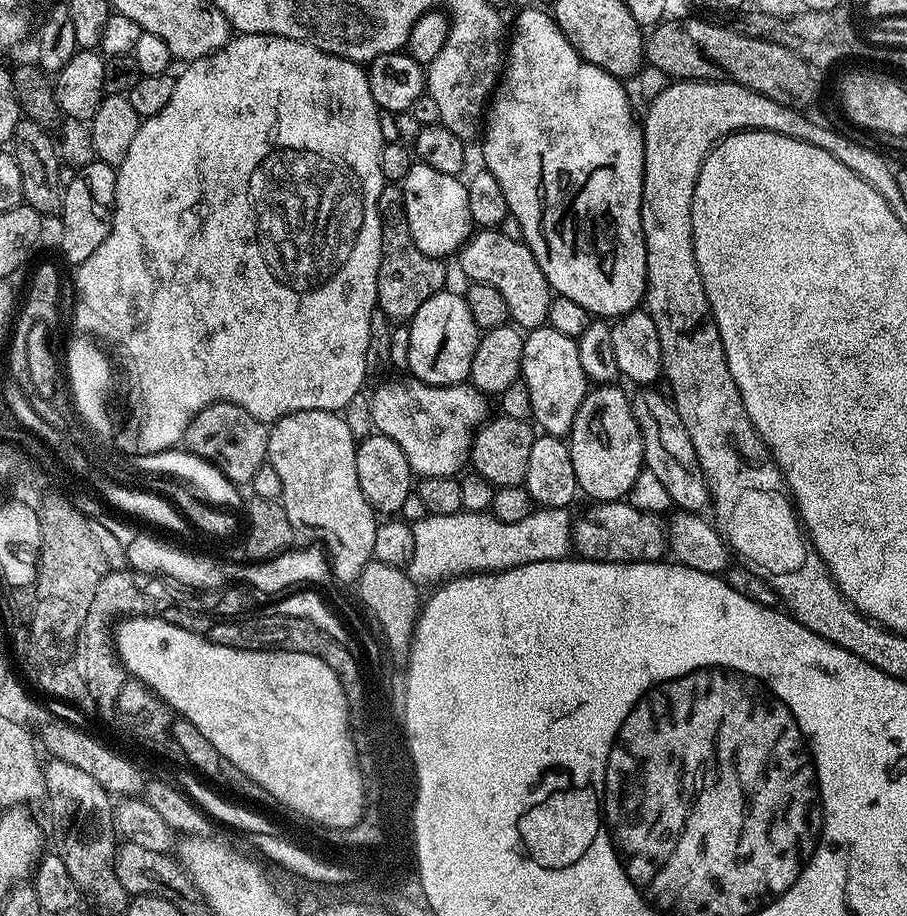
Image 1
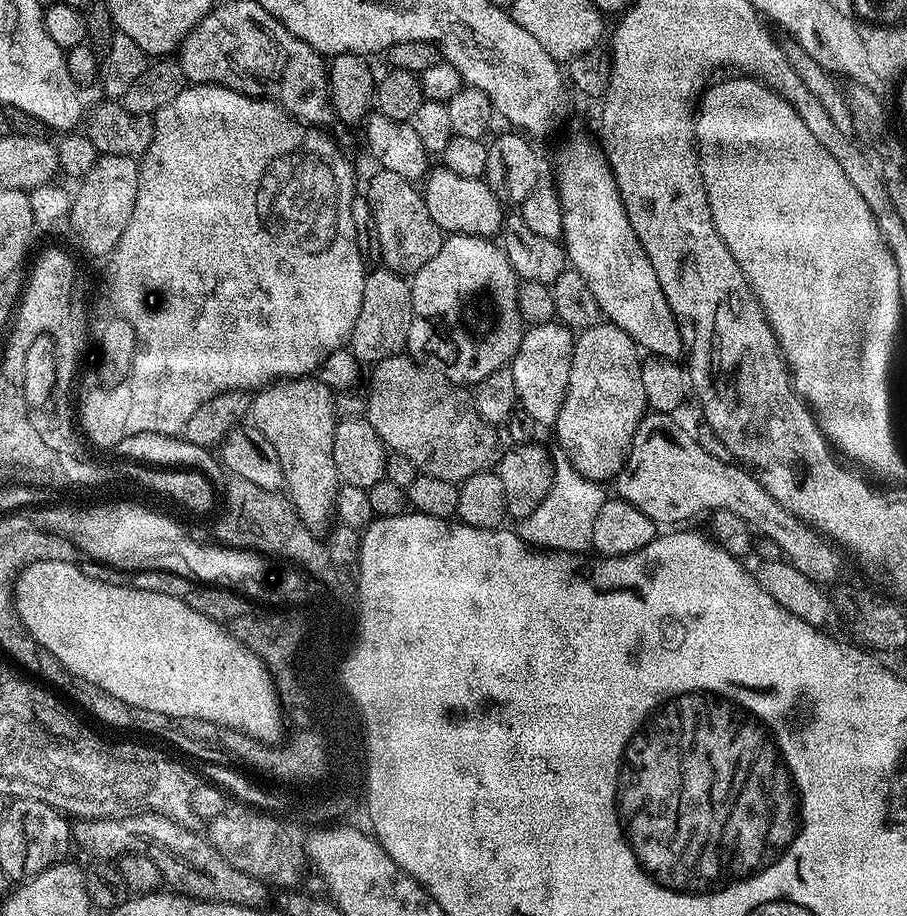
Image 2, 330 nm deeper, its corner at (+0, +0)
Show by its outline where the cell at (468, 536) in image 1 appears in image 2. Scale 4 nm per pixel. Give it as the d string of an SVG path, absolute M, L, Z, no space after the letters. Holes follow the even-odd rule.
M560 480L560 484L552 484L546 498L530 514L518 521L514 530L525 540L527 544L533 548L549 548L550 550L558 550L559 552L582 552L587 553L588 548L597 543L598 525L600 522L600 511L602 506L610 499L610 492L607 492L603 483L587 480Z

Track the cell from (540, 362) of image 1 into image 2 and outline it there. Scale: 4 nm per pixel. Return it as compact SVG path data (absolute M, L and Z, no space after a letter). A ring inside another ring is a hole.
M559 322L533 324L514 354L511 370L514 374L514 390L519 407L536 424L555 425L558 410L562 410L566 390L570 382L570 358L574 358L574 332Z

